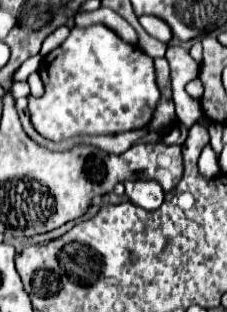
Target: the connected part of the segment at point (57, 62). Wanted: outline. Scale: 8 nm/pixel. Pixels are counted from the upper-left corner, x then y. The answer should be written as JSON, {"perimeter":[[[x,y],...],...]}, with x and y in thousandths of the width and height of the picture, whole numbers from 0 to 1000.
{"perimeter":[[[405,80],[379,93],[326,87],[308,119],[185,189],[167,234],[194,266],[194,304],[123,304],[123,356],[150,413],[220,452],[282,452],[335,433],[520,433],[608,407],[626,413],[670,388],[678,356],[714,317],[687,260],[678,189],[652,183],[626,157],[546,138],[467,80]]]}

